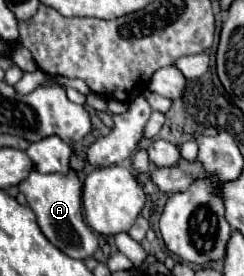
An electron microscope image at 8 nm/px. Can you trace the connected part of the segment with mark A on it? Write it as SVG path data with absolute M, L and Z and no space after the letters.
M33 169L29 173L29 177L25 181L21 181L17 187L27 197L29 207L37 215L37 223L39 223L41 233L57 249L61 249L65 255L69 255L73 259L87 259L97 251L97 247L99 247L97 235L83 221L83 213L81 213L81 181L79 181L75 171L41 175L37 169Z

